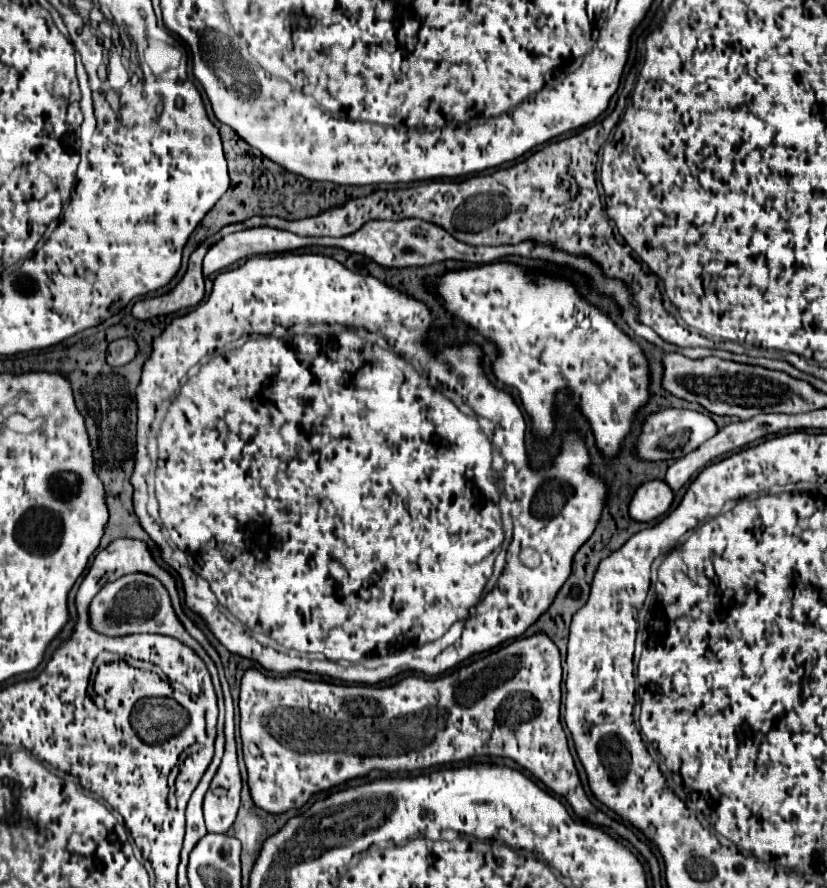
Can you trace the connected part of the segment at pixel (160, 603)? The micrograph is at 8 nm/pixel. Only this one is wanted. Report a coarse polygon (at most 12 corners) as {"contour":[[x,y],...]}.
{"contour":[[134,572],[90,604],[92,628],[108,636],[178,638],[208,662],[186,632],[168,590]]}

